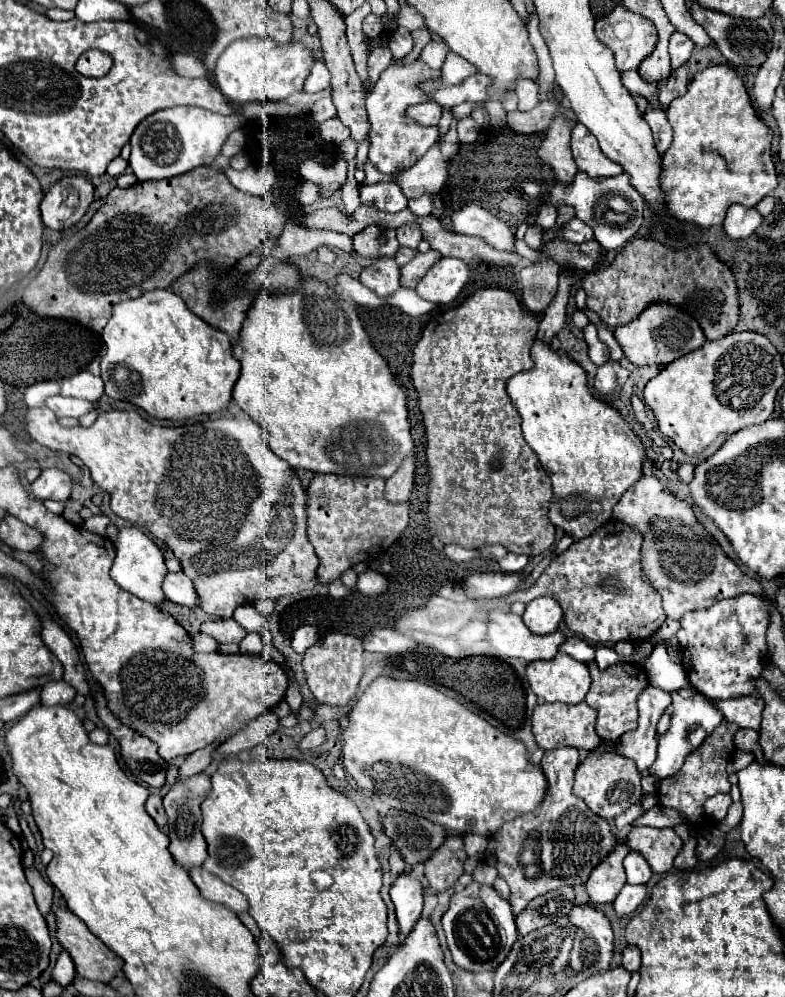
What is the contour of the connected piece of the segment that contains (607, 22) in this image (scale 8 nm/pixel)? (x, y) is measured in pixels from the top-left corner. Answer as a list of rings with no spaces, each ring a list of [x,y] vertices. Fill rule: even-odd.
[[[618,3],[608,15],[600,17],[596,21],[596,35],[602,37],[602,43],[610,45],[610,49],[614,51],[616,57],[616,67],[620,71],[628,71],[628,69],[636,69],[642,59],[646,59],[656,43],[658,43],[658,31],[654,27],[654,23],[650,23],[650,19],[646,19],[644,15],[638,15],[630,9],[626,9],[622,3]]]

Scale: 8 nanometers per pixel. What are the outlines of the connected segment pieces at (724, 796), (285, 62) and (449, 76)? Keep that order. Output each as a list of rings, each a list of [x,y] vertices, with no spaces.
[[[718,793],[714,797],[710,797],[706,803],[704,803],[704,809],[706,809],[706,815],[716,819],[716,821],[722,821],[726,817],[726,811],[730,807],[732,799],[730,799],[730,793]]]
[[[248,37],[238,39],[236,43],[228,45],[224,53],[216,61],[214,79],[222,95],[228,97],[230,103],[248,103],[248,101],[280,101],[300,91],[304,79],[310,75],[314,65],[314,57],[310,49],[302,41],[290,41],[278,45],[270,37]]]
[[[448,53],[446,61],[444,61],[444,67],[442,67],[442,79],[440,81],[430,81],[426,83],[424,87],[426,89],[434,89],[434,87],[440,87],[440,85],[450,85],[450,83],[458,83],[470,75],[474,75],[474,67],[470,67],[470,63],[466,63],[466,59],[462,59],[460,55],[456,53]]]

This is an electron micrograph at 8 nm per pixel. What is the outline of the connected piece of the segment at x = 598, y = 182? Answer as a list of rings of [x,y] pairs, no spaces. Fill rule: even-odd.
[[[578,171],[574,177],[574,183],[570,187],[562,187],[558,183],[554,183],[550,187],[550,203],[552,205],[572,203],[576,209],[576,217],[594,229],[594,239],[606,251],[614,251],[614,249],[620,249],[622,245],[626,245],[638,233],[638,229],[642,225],[644,199],[638,195],[638,191],[634,191],[630,187],[630,181],[626,179],[626,175],[618,175],[618,177],[610,177],[610,179],[592,179],[586,173]],[[614,199],[624,199],[628,205],[628,211],[622,213],[622,211],[612,209]]]

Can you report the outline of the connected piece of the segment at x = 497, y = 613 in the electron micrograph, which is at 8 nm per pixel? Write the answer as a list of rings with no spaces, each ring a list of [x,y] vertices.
[[[490,609],[486,639],[498,653],[506,657],[538,661],[554,657],[566,637],[560,631],[554,631],[544,637],[534,635],[528,627],[524,627],[520,615],[502,609]]]

